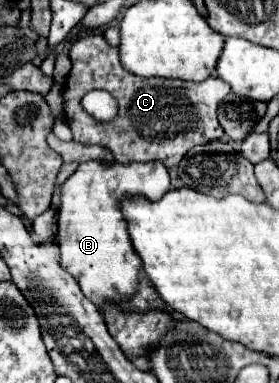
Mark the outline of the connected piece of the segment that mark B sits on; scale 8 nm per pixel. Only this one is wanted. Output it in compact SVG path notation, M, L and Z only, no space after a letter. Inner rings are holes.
M89 160L89 162L83 162L83 164L79 164L79 168L71 174L71 178L67 178L65 180L65 184L63 184L63 192L61 192L61 208L59 208L59 212L57 212L57 224L59 224L59 228L57 228L57 246L59 246L59 250L61 250L61 268L65 268L75 280L77 280L77 284L81 286L81 290L83 290L83 294L93 302L93 304L103 304L103 302L107 302L107 300L111 300L111 302L117 302L119 306L123 306L133 294L135 294L135 308L127 308L127 310L135 310L135 312L147 312L147 310L151 310L151 308L165 308L165 304L161 302L161 298L157 298L157 294L155 292L139 292L139 288L141 288L141 278L137 278L139 276L139 272L141 272L141 260L139 260L139 256L135 254L135 250L133 250L133 246L131 246L131 240L129 240L129 234L127 234L127 224L125 224L125 218L123 218L123 214L121 214L121 210L119 210L119 206L115 204L115 200L119 198L119 196L123 196L123 194L145 194L149 200L157 200L157 198L161 198L167 190L171 188L171 184L169 184L169 174L167 174L167 168L163 166L163 162L129 162L129 164L119 164L119 162L101 162L101 160Z

